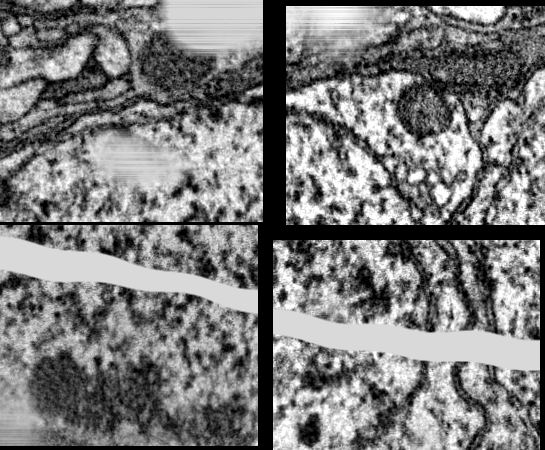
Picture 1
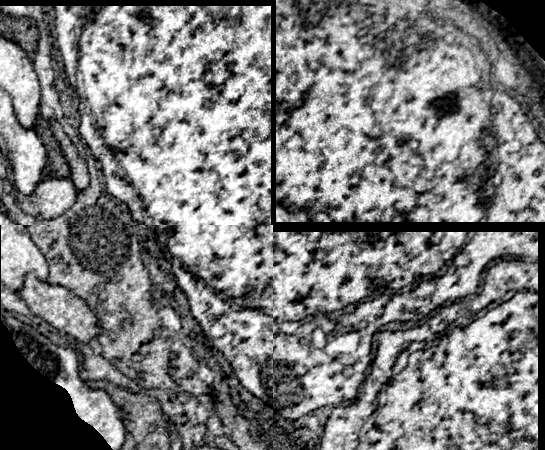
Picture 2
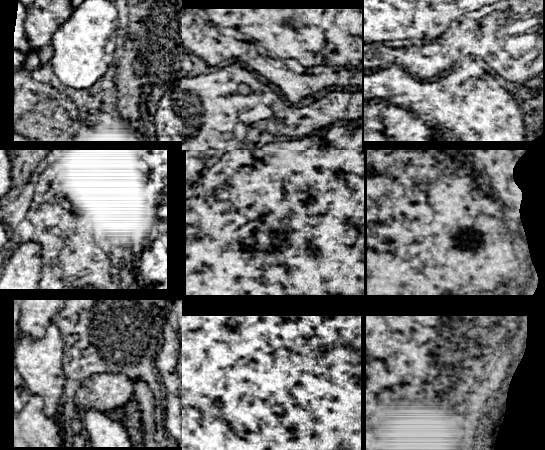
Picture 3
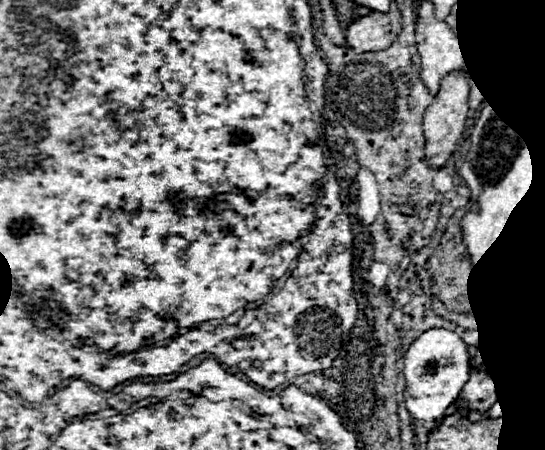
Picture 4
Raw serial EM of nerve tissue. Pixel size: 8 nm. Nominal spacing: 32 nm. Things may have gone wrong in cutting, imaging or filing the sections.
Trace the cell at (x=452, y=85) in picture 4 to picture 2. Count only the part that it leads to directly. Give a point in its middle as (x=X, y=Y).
(x=59, y=305)

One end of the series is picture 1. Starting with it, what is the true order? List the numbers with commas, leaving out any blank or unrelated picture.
1, 2, 3, 4

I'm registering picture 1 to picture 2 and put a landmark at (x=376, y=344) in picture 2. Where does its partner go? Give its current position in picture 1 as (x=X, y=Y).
(x=461, y=209)

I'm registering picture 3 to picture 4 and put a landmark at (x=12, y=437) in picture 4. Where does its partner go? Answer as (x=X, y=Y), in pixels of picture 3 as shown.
(x=495, y=29)

